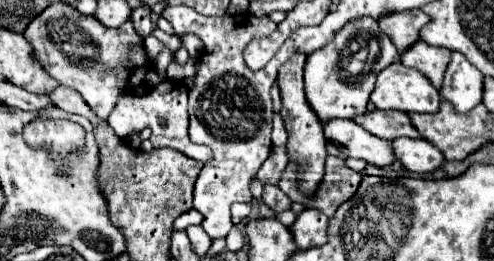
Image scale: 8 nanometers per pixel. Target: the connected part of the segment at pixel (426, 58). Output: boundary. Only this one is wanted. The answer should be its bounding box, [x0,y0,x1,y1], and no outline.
[400,40,450,88]

